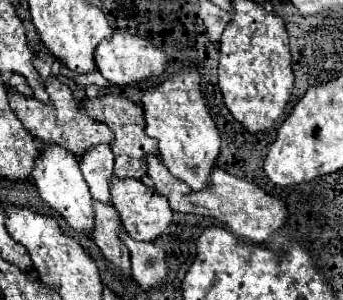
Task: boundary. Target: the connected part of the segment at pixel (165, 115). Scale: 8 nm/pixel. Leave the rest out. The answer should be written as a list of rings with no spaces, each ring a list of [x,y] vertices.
[[[187,64],[181,72],[165,78],[153,88],[147,88],[141,98],[145,110],[145,132],[157,140],[159,156],[173,176],[187,182],[193,190],[205,188],[209,172],[215,166],[219,154],[219,130],[209,116],[209,110],[201,96],[201,76],[193,64]]]

